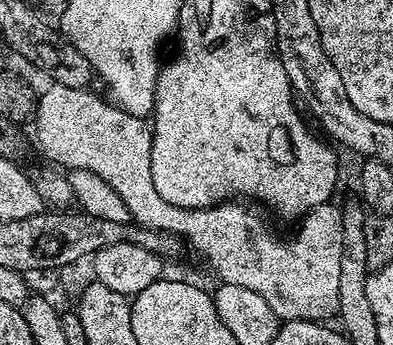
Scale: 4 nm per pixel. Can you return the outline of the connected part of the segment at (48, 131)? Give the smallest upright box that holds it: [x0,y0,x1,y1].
[38,83,342,321]

